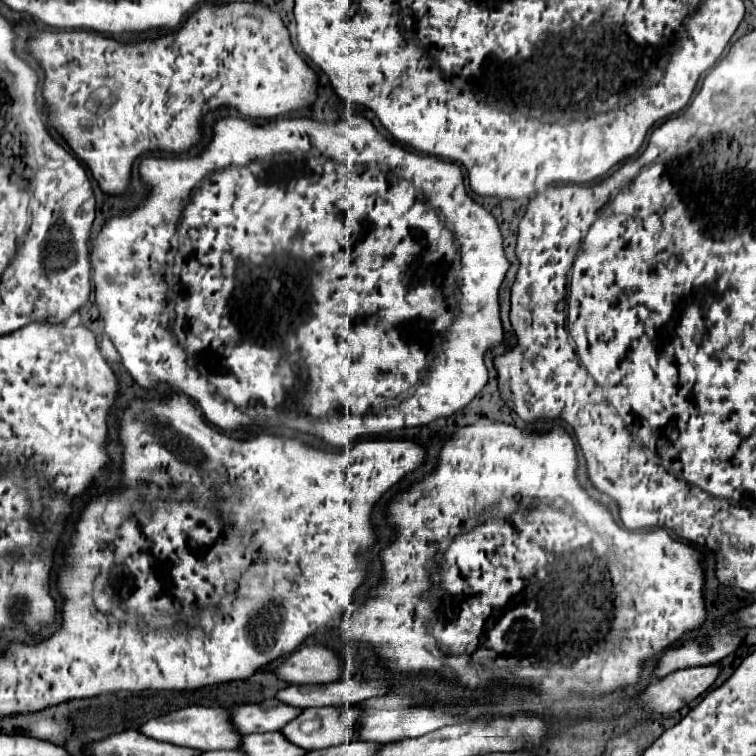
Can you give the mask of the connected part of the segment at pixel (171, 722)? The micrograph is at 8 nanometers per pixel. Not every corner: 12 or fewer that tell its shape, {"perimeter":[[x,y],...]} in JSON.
{"perimeter":[[186,706],[144,722],[158,742],[234,750],[224,708]]}

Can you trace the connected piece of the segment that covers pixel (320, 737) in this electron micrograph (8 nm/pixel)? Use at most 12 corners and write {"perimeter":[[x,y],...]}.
{"perimeter":[[358,706],[306,708],[282,728],[298,748],[318,750],[358,736]]}

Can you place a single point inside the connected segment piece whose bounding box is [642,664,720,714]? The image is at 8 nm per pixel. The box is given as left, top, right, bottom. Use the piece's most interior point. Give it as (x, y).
(667, 695)

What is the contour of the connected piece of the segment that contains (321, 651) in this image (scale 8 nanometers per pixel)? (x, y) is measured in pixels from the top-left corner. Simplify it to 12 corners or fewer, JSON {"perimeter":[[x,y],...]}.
{"perimeter":[[304,646],[274,676],[286,684],[326,684],[342,676],[342,658]]}

